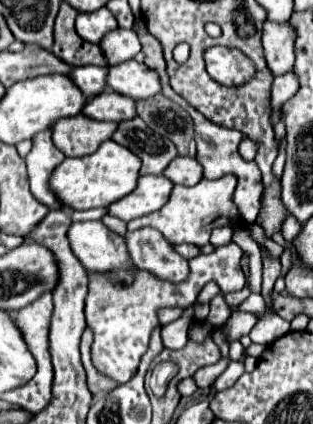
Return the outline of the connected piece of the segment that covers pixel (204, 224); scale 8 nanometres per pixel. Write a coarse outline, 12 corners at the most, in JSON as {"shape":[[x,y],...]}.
{"shape":[[235,175],[175,185],[165,207],[129,221],[169,243],[207,245],[231,227],[249,253],[249,287],[261,291],[261,253],[233,201]]}

